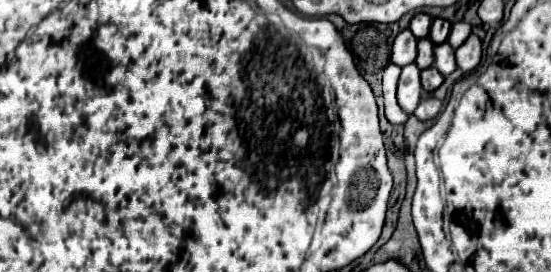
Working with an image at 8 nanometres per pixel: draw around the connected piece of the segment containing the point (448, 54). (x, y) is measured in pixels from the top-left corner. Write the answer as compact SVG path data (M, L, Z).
M444 43L444 45L436 45L434 47L434 67L446 77L456 69L456 59L454 59L454 49Z

